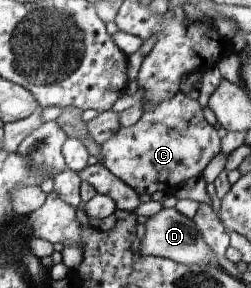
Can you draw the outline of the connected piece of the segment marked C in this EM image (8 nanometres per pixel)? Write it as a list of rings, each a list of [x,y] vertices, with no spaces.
[[[179,91],[172,99],[168,99],[168,101],[164,101],[164,103],[160,103],[158,107],[152,107],[152,109],[146,109],[143,111],[142,117],[140,121],[137,121],[134,125],[130,127],[121,127],[116,131],[116,133],[105,141],[101,145],[101,151],[98,156],[100,164],[104,165],[106,169],[109,169],[118,179],[126,182],[126,185],[129,185],[138,193],[138,195],[152,195],[152,193],[158,193],[158,191],[176,191],[180,185],[184,185],[188,179],[194,179],[194,177],[198,177],[202,171],[204,171],[204,167],[210,163],[210,159],[215,155],[220,153],[220,137],[218,137],[218,133],[216,133],[216,129],[214,127],[210,127],[210,124],[213,122],[211,118],[204,119],[204,115],[202,115],[202,107],[200,107],[200,103],[198,100],[192,99],[190,96],[184,95],[181,91]]]

